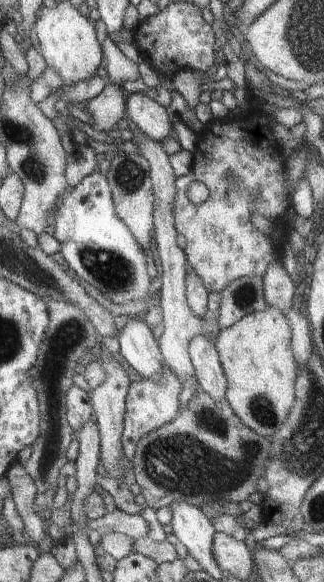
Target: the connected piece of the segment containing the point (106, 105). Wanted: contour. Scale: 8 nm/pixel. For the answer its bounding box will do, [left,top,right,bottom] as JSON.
[84,84,127,133]

